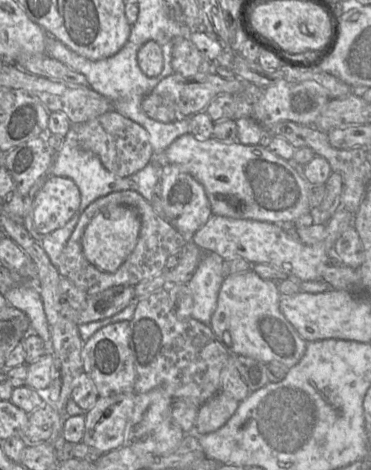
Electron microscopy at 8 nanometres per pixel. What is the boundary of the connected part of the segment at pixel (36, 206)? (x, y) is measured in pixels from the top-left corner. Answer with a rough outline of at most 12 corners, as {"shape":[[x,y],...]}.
{"shape":[[48,176],[32,204],[36,231],[47,235],[78,211],[72,179]]}

